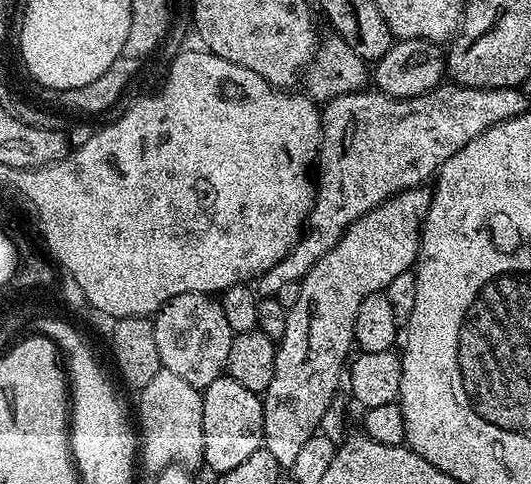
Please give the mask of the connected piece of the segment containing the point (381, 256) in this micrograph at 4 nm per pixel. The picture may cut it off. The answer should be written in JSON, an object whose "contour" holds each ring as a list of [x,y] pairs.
{"contour":[[[422,185],[412,186],[410,190],[400,190],[391,198],[386,198],[377,208],[373,208],[361,216],[358,220],[348,228],[341,237],[339,242],[332,250],[327,252],[325,256],[321,256],[321,260],[317,260],[317,264],[313,264],[313,268],[305,271],[301,281],[300,295],[297,304],[287,312],[287,323],[285,324],[285,332],[283,337],[278,339],[277,349],[275,352],[275,363],[273,364],[273,380],[269,384],[269,388],[262,394],[263,400],[263,444],[266,450],[273,452],[273,460],[277,462],[280,468],[289,468],[296,459],[300,449],[304,447],[304,443],[308,443],[309,438],[316,435],[321,418],[325,414],[325,410],[329,408],[332,401],[339,394],[339,373],[344,373],[345,363],[348,361],[349,355],[355,346],[355,321],[357,320],[357,308],[361,308],[361,300],[365,300],[365,296],[370,294],[382,294],[386,291],[389,284],[393,284],[396,276],[401,276],[401,272],[412,269],[419,257],[419,235],[423,228],[423,221],[431,207],[431,190],[424,188]]]}

